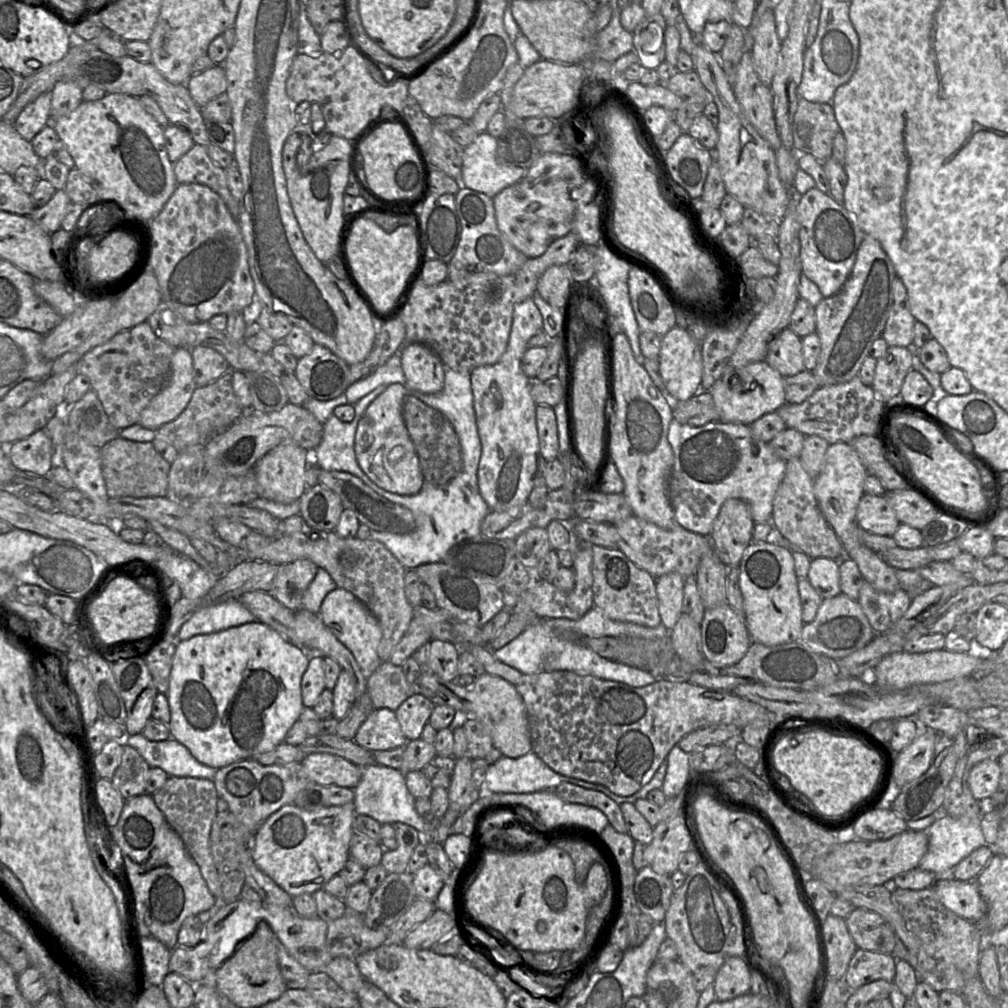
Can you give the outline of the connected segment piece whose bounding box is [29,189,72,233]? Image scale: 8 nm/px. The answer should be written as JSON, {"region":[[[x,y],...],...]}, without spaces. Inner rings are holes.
{"region":[[[64,189],[57,190],[45,205],[35,207],[29,216],[47,232],[53,233],[61,228],[71,203]]]}

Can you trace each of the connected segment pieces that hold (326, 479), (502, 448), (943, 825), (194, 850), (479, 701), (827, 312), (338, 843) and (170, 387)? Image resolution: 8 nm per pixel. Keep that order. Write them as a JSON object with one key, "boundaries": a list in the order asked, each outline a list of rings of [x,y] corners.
{"boundaries":[[[[318,469],[318,483],[335,492],[344,509],[352,510],[360,524],[366,525],[372,531],[407,534],[416,527],[414,515],[408,508],[390,502],[349,472]]],[[[532,297],[515,304],[508,344],[500,360],[495,364],[479,366],[470,371],[473,405],[482,447],[477,473],[478,486],[491,511],[519,510],[520,506],[528,501],[534,486],[538,470],[537,457],[540,454],[536,426],[537,405],[530,393],[531,379],[523,373],[521,360],[528,348],[529,339],[542,329],[543,318]]],[[[942,812],[933,813],[919,820],[906,821],[908,830],[924,831],[928,837],[928,849],[918,867],[936,876],[951,876],[951,870],[975,849],[986,845],[979,820],[953,818]]],[[[170,776],[152,795],[168,824],[181,837],[189,855],[198,865],[210,893],[220,901],[221,884],[210,850],[210,833],[218,813],[218,792],[213,780]]],[[[422,668],[415,687],[416,693],[425,696],[433,704],[450,706],[456,711],[466,712],[470,718],[479,720],[487,728],[493,747],[503,756],[519,758],[532,751],[525,704],[515,686],[503,678],[484,673],[476,677],[472,685],[462,688]]],[[[865,235],[842,288],[836,294],[823,298],[815,307],[821,352],[811,372],[819,387],[848,382],[858,376],[864,360],[871,354],[873,342],[882,337],[893,304],[895,276],[894,266],[879,241]]],[[[354,803],[311,811],[293,804],[273,813],[250,842],[255,865],[291,897],[313,894],[338,875],[350,858],[349,844],[354,832]]],[[[175,349],[169,378],[161,391],[143,409],[138,424],[157,430],[172,422],[185,410],[197,387],[191,349]]]]}

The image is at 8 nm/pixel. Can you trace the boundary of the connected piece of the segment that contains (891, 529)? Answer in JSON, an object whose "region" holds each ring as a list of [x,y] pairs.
{"region":[[[864,494],[856,511],[858,525],[871,533],[893,536],[900,525],[886,495]]]}

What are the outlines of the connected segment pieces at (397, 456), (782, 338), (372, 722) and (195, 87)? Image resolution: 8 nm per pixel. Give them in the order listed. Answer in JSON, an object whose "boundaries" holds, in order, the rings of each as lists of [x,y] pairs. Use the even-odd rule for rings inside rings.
{"boundaries":[[[[400,383],[387,386],[363,412],[354,440],[355,456],[363,472],[380,488],[399,495],[417,494],[425,480],[403,417],[407,395],[407,389]]],[[[784,328],[768,344],[765,362],[783,377],[803,371],[805,367],[801,338],[791,328]]],[[[374,709],[358,728],[353,741],[362,748],[375,752],[405,746],[407,739],[401,730],[395,711]]],[[[222,64],[192,75],[186,83],[194,102],[202,107],[227,90],[227,78]]]]}

